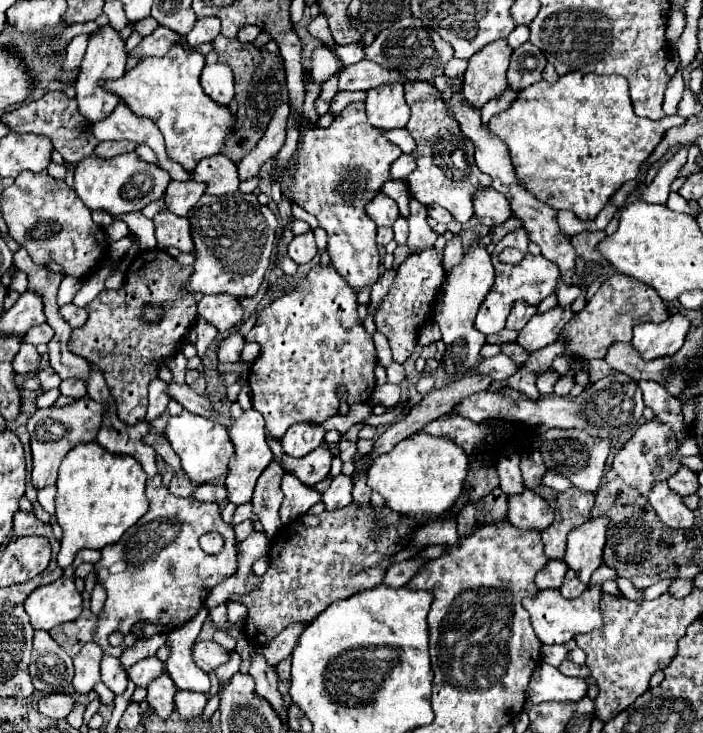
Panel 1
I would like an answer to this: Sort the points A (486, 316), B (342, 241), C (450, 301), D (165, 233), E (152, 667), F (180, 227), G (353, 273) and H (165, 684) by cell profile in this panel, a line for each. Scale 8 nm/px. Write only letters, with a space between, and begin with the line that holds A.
A
B G
C
D F
E
H

